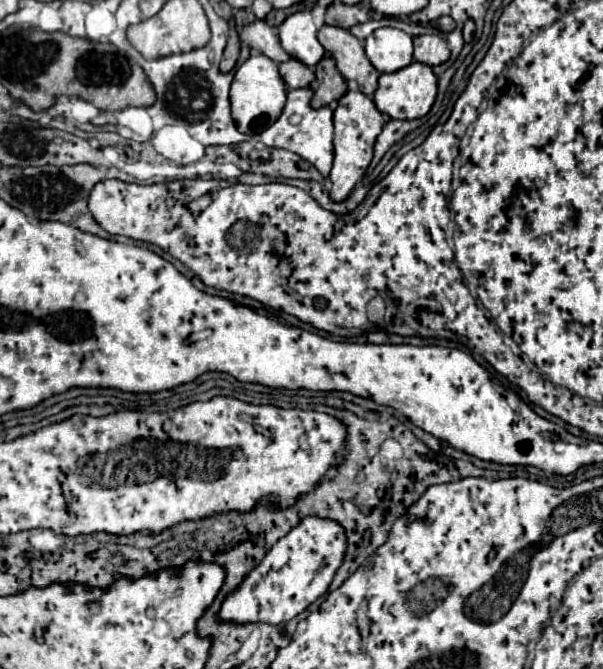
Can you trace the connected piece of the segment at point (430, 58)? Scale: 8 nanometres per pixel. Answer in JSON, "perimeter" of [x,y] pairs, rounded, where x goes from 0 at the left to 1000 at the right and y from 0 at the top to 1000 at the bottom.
{"perimeter":[[[695,52],[685,58],[685,67],[688,67],[688,91],[705,94],[711,100],[731,97],[745,88],[741,61],[731,52]]]}

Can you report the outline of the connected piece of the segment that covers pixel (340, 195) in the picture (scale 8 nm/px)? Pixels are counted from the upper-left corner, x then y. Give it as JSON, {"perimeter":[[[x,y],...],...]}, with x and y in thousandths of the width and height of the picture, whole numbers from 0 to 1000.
{"perimeter":[[[575,136],[562,148],[562,157],[552,169],[552,181],[556,181],[556,205],[552,205],[556,244],[552,244],[552,253],[546,259],[546,268],[552,274],[549,277],[549,297],[569,300],[582,288],[585,277],[609,256],[609,250],[615,244],[615,235],[619,235],[622,208],[625,208],[625,202],[632,199],[632,193],[638,187],[638,175],[635,175],[635,169],[629,169],[619,148],[612,148],[605,139]]]}

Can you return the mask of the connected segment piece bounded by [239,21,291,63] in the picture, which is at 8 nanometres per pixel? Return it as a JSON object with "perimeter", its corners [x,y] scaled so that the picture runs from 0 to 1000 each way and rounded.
{"perimeter":[[[420,31],[416,37],[403,40],[403,46],[396,49],[400,61],[410,64],[416,73],[443,82],[446,88],[453,88],[456,94],[469,94],[479,91],[483,85],[473,79],[473,73],[463,64],[463,55],[456,49],[453,40],[446,40],[439,31]]]}

